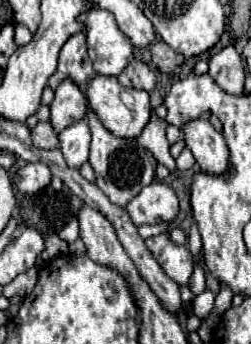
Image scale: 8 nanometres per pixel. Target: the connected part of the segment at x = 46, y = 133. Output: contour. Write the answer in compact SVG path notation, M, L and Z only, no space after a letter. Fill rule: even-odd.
M39 122L33 130L31 130L31 140L37 148L59 148L59 136L55 134L51 122Z

